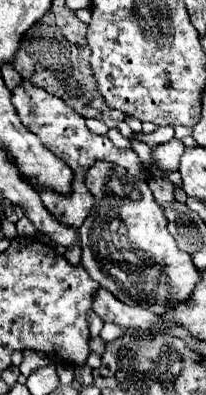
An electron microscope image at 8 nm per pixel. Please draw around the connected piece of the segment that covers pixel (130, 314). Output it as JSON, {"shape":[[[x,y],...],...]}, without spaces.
{"shape":[[[98,288],[98,292],[94,294],[92,310],[104,322],[114,322],[122,328],[156,330],[154,326],[160,326],[160,316],[144,310],[142,306],[126,306],[124,302],[118,302],[118,298],[114,298],[114,294],[110,294],[106,288]]]}

